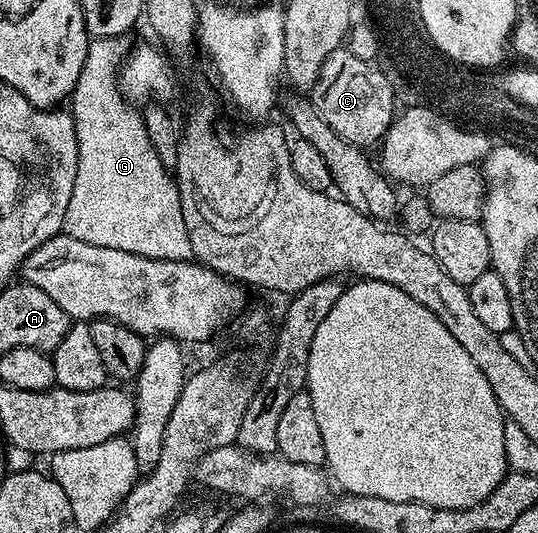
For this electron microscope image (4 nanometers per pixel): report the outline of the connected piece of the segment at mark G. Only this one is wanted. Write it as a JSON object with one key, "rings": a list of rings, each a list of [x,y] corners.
{"rings":[[[127,36],[122,38],[91,38],[87,43],[85,68],[81,68],[81,76],[69,99],[69,109],[77,128],[77,180],[73,180],[73,196],[69,196],[69,208],[65,208],[62,233],[73,236],[77,240],[85,240],[85,244],[97,244],[101,248],[117,248],[121,252],[131,252],[146,258],[168,258],[169,260],[186,262],[192,257],[192,253],[189,232],[185,232],[185,216],[181,216],[179,188],[175,185],[172,175],[161,164],[161,156],[157,156],[157,148],[153,148],[153,144],[149,140],[149,132],[145,128],[140,111],[124,98],[119,84],[119,71],[133,49],[131,40]]]}

